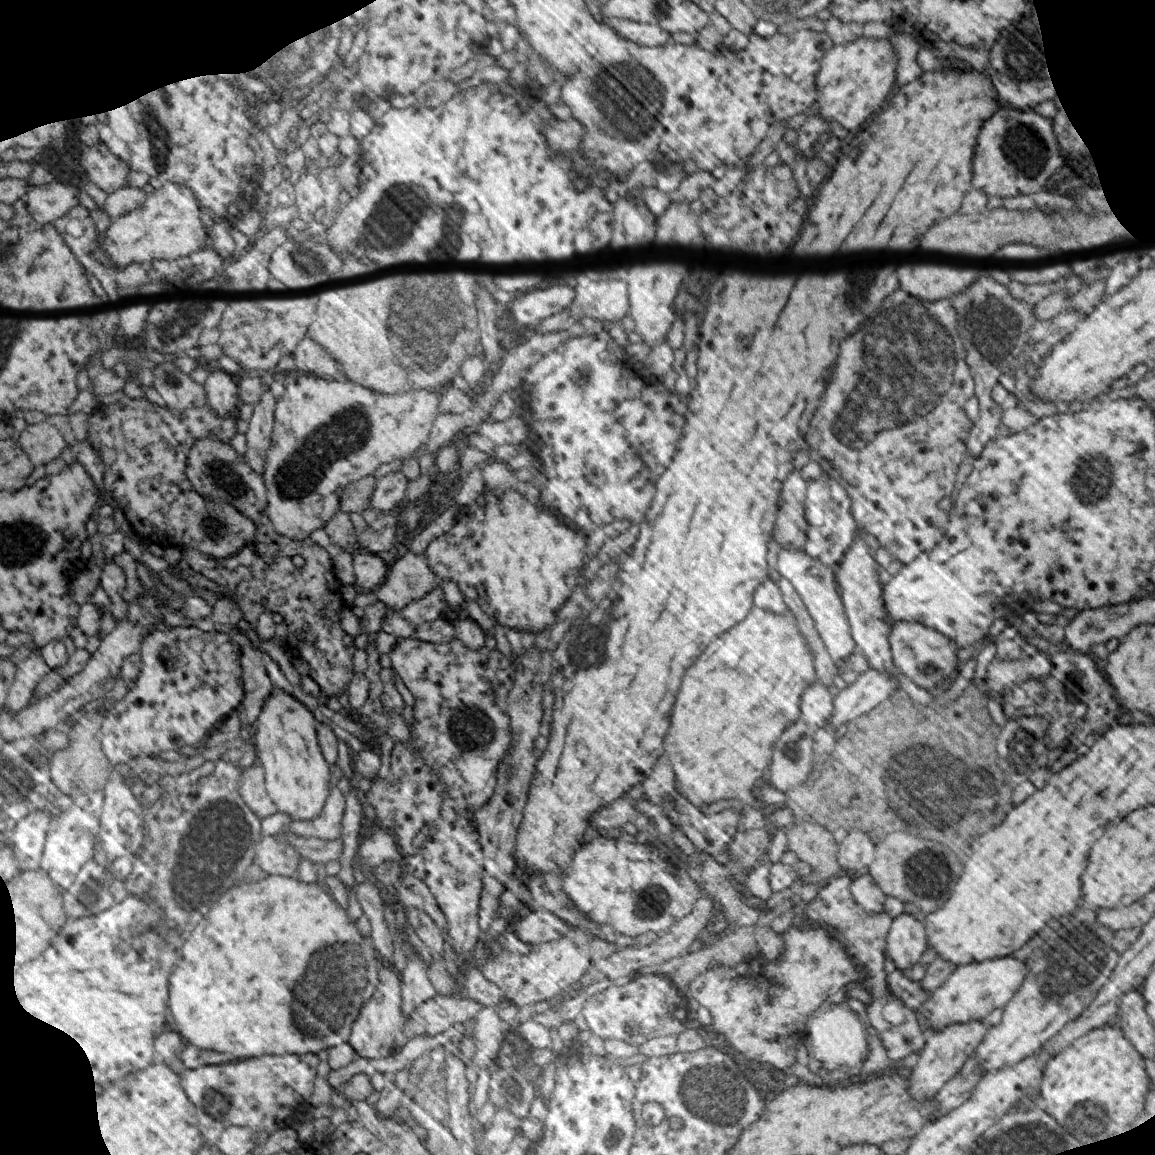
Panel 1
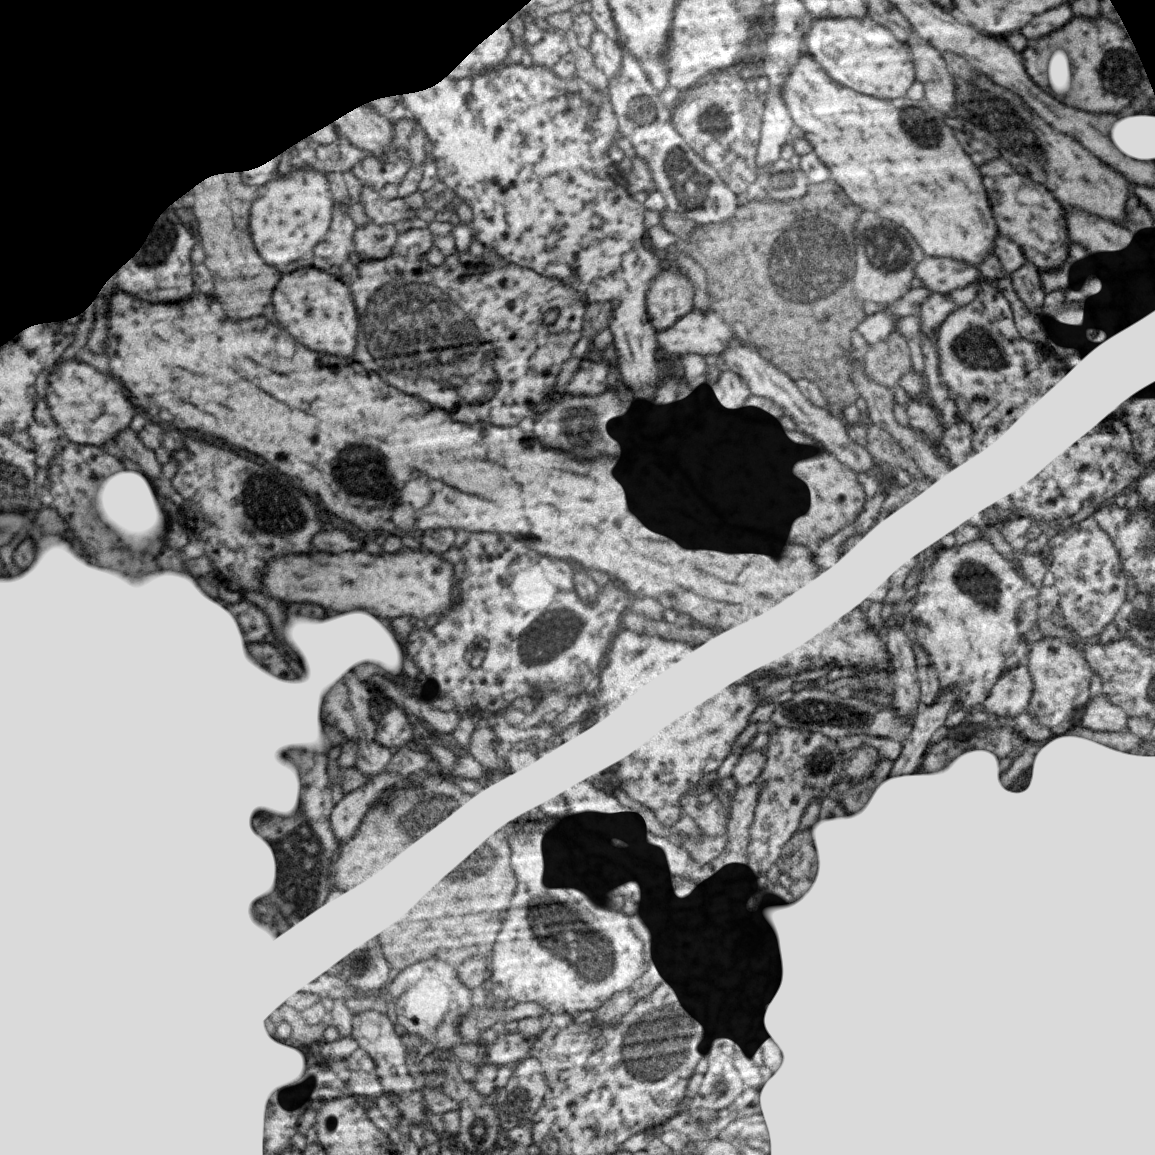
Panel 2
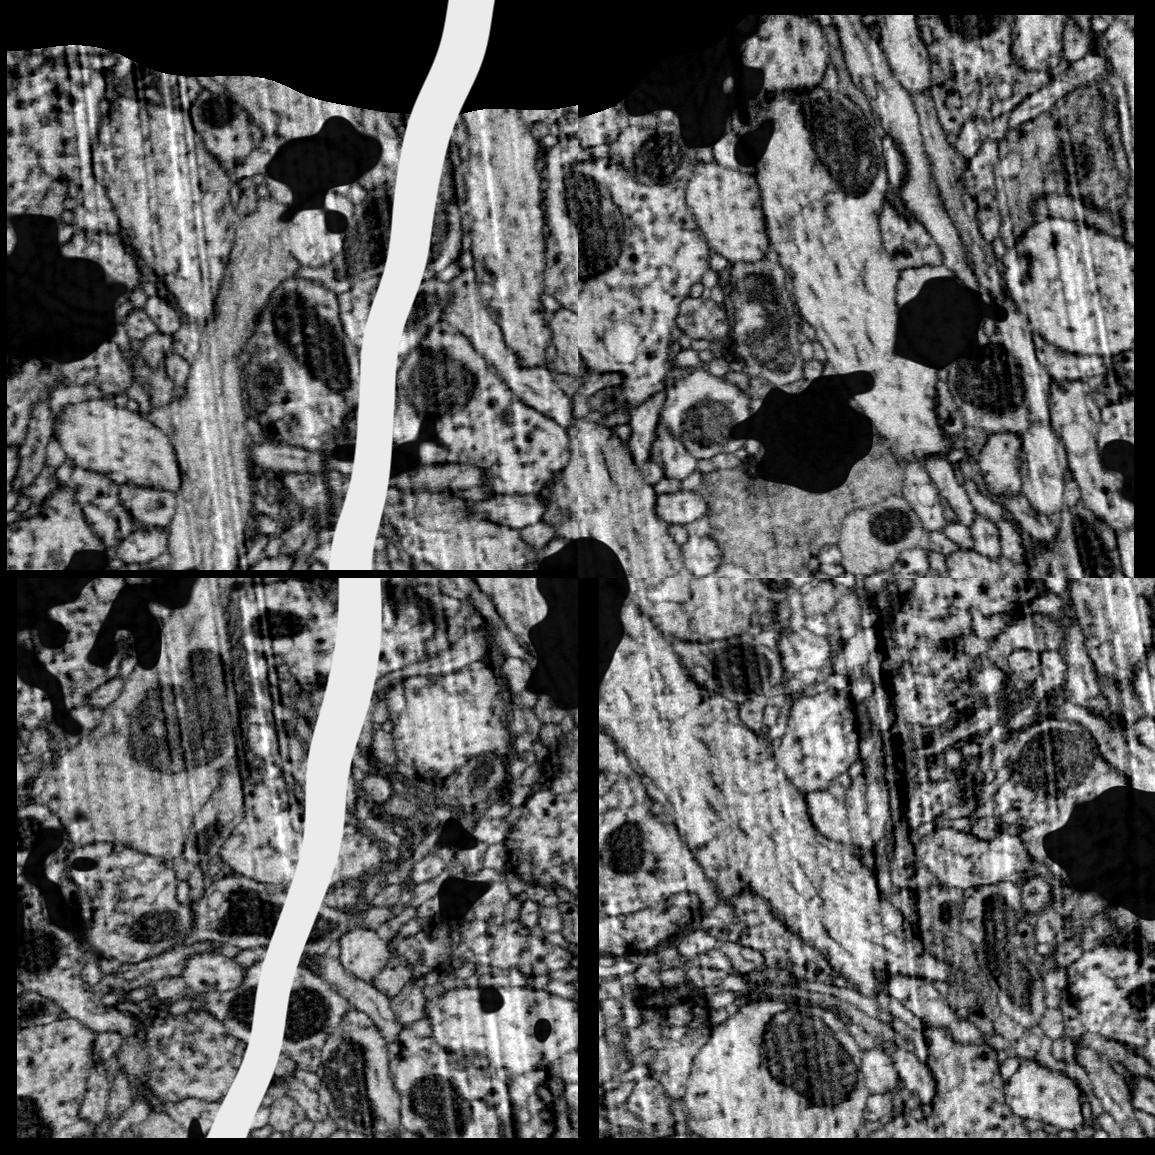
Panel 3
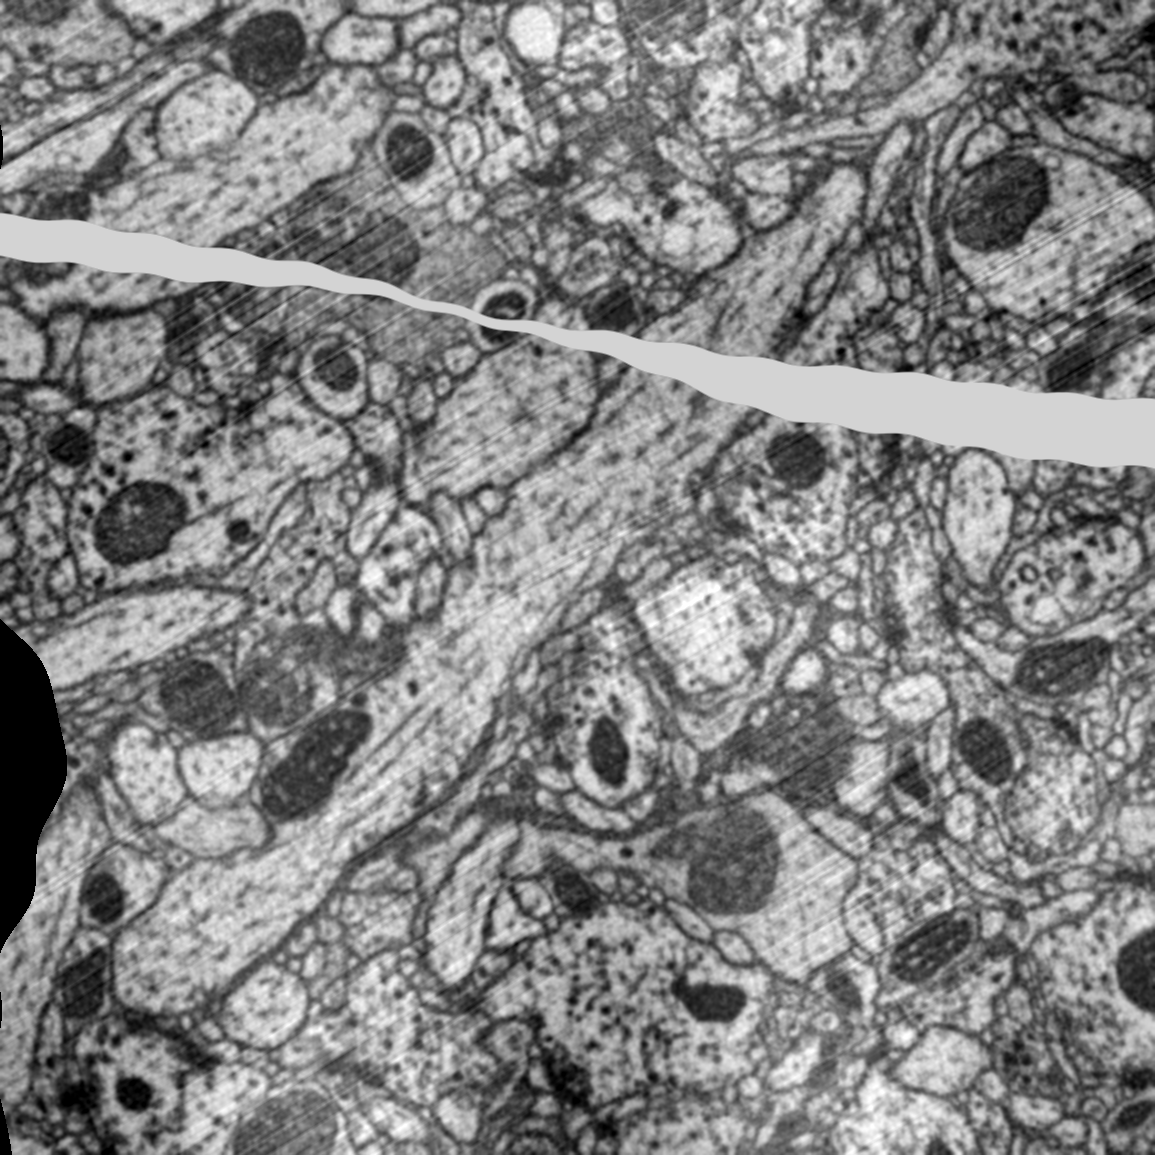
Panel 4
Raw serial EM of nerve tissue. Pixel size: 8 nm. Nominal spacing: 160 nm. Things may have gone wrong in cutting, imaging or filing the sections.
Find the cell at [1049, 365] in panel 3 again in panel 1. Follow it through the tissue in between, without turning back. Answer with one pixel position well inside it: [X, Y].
[1137, 1028]

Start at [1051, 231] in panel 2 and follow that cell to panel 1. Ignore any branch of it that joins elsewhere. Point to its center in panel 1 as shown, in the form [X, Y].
[974, 990]

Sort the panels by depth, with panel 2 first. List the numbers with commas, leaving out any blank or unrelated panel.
2, 1, 4, 3

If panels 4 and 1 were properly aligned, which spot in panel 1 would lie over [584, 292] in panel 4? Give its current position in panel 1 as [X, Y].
[718, 803]

